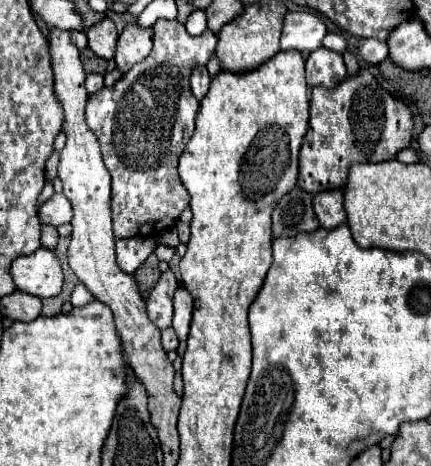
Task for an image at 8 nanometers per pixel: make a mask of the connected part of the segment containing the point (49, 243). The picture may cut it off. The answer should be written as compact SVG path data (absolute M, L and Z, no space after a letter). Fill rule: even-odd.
M43 225L43 229L41 229L41 245L43 245L45 249L55 251L57 241L59 241L59 233L57 233L57 229L51 227L51 225Z

